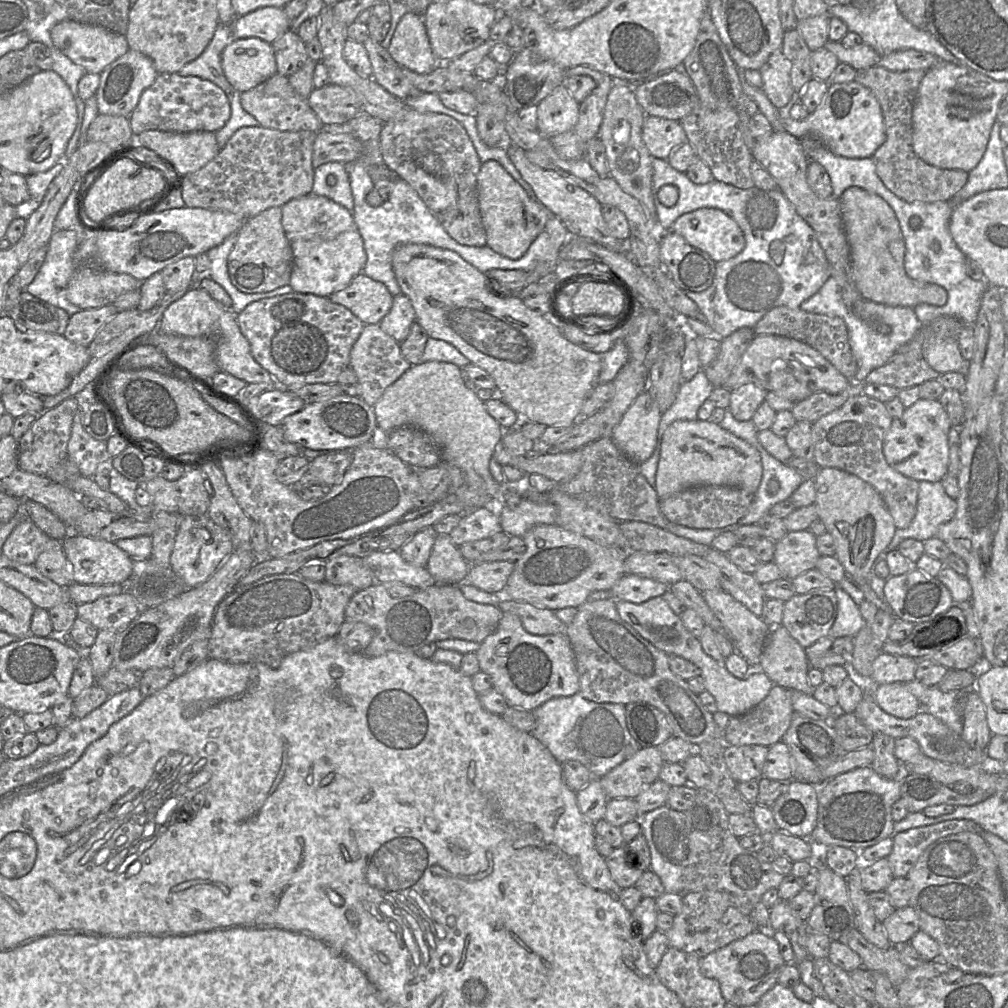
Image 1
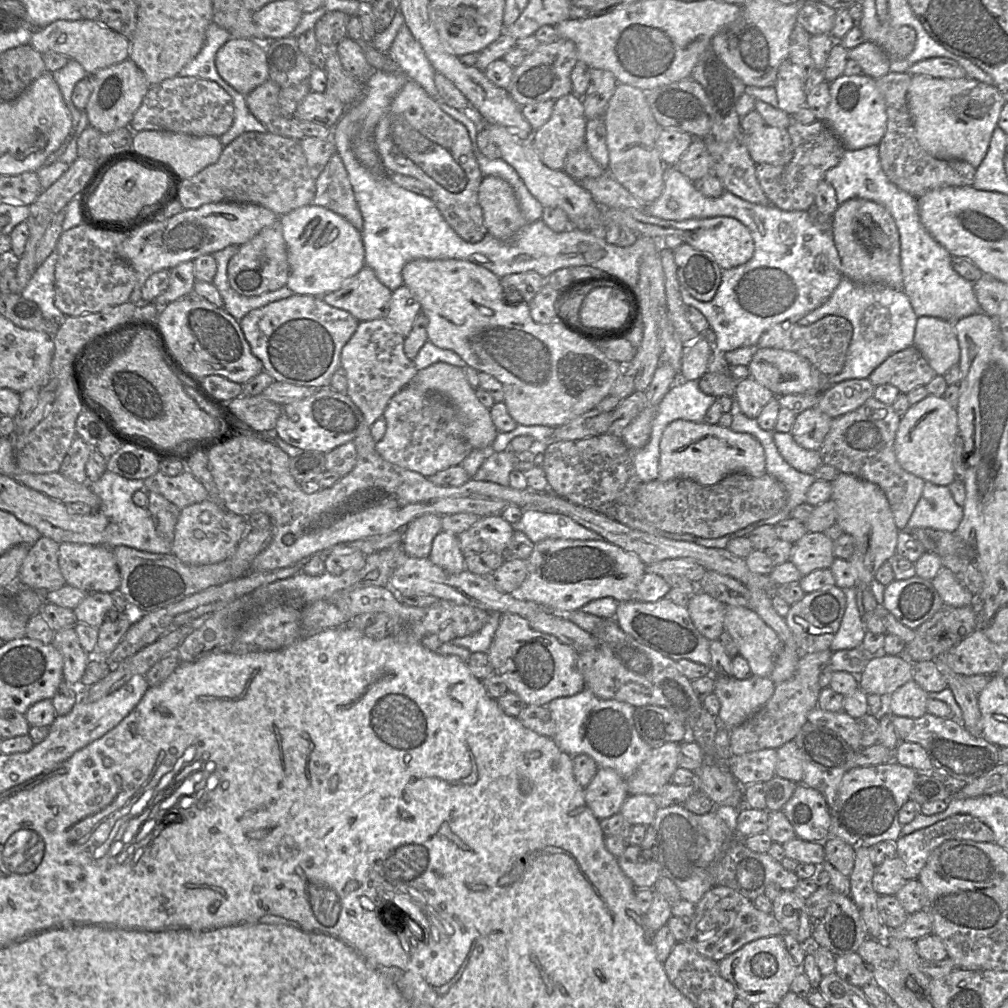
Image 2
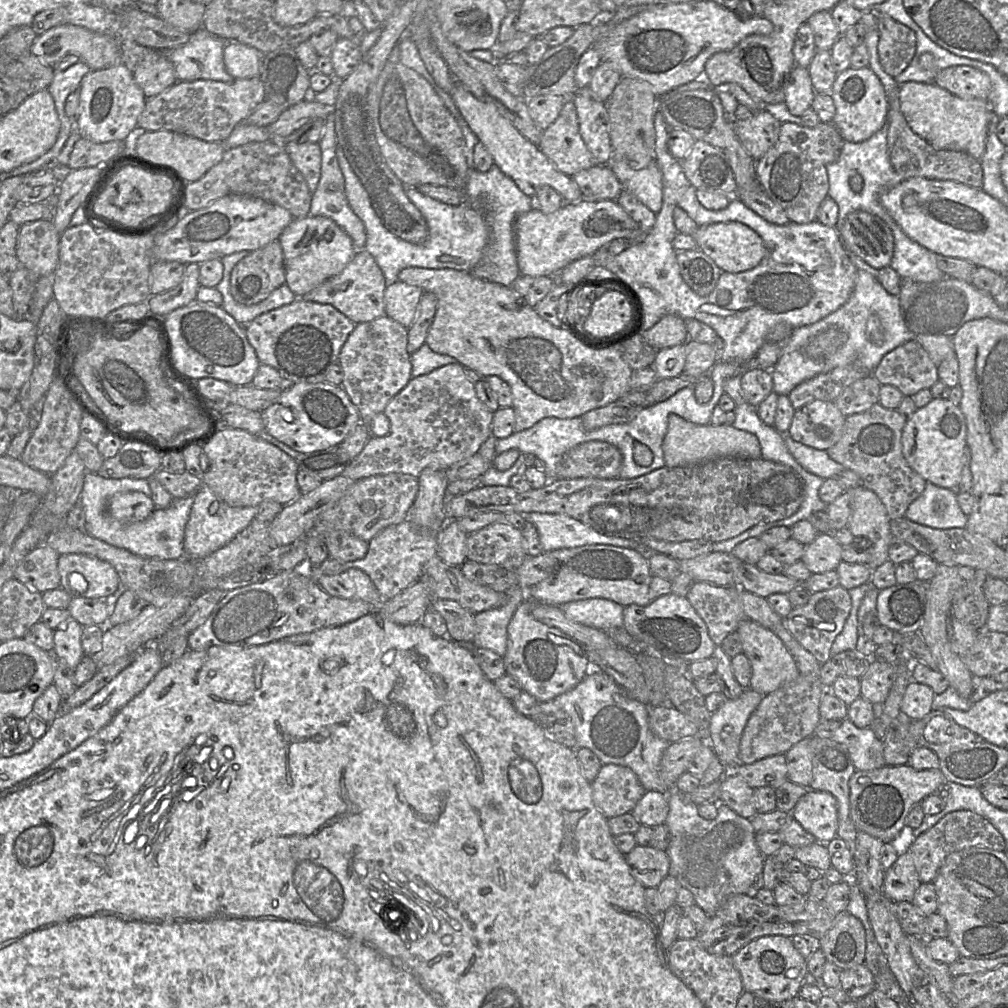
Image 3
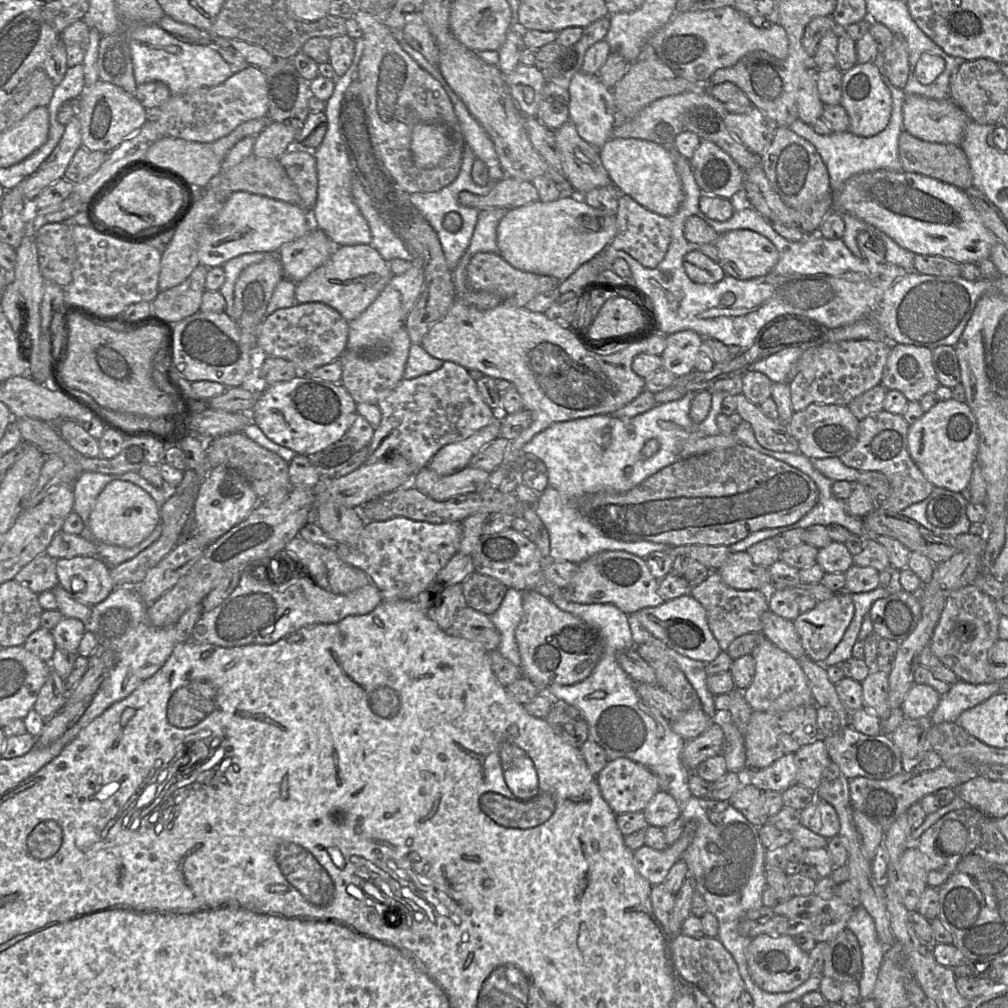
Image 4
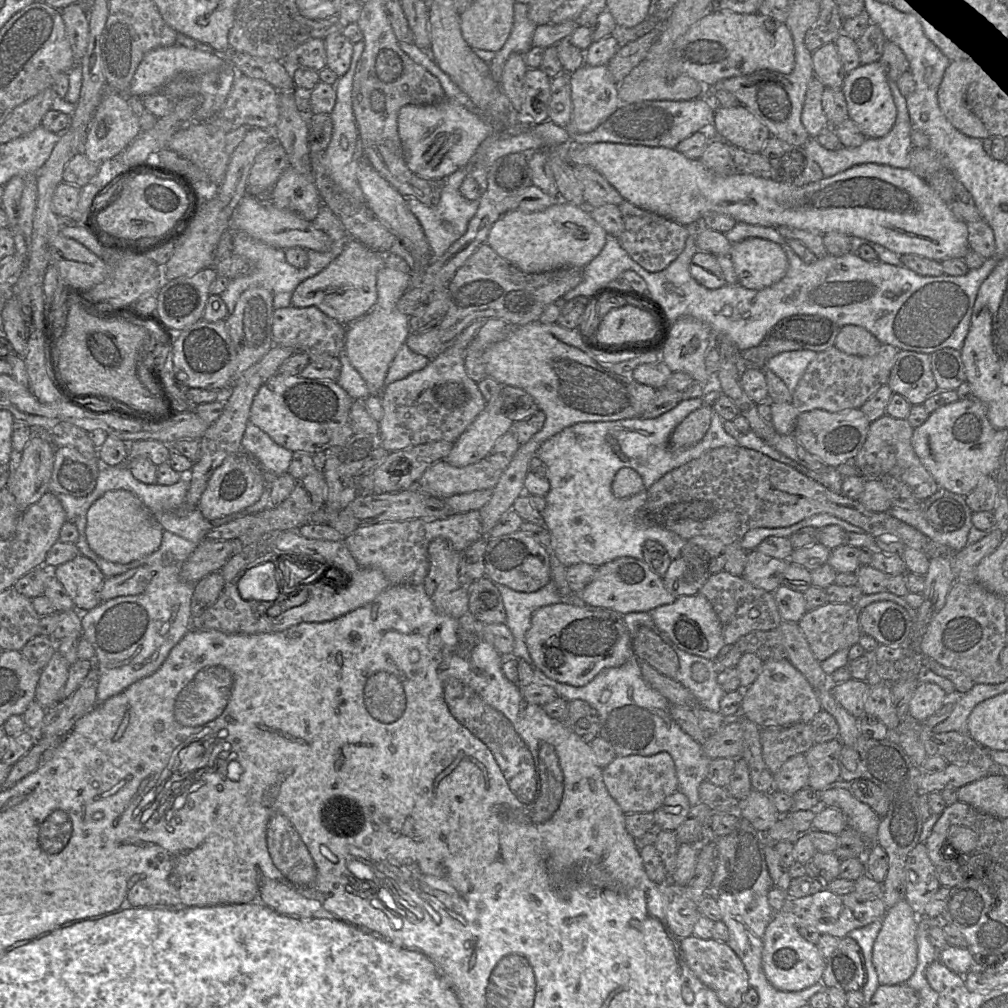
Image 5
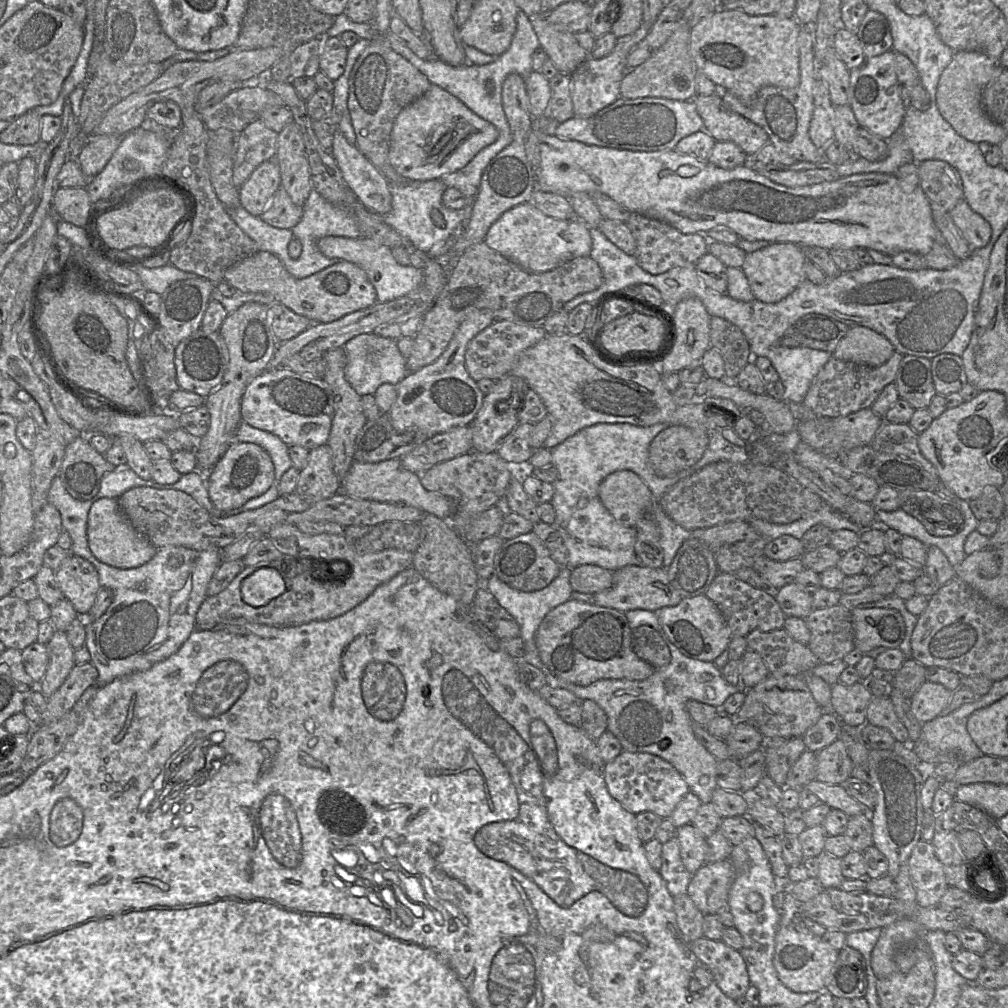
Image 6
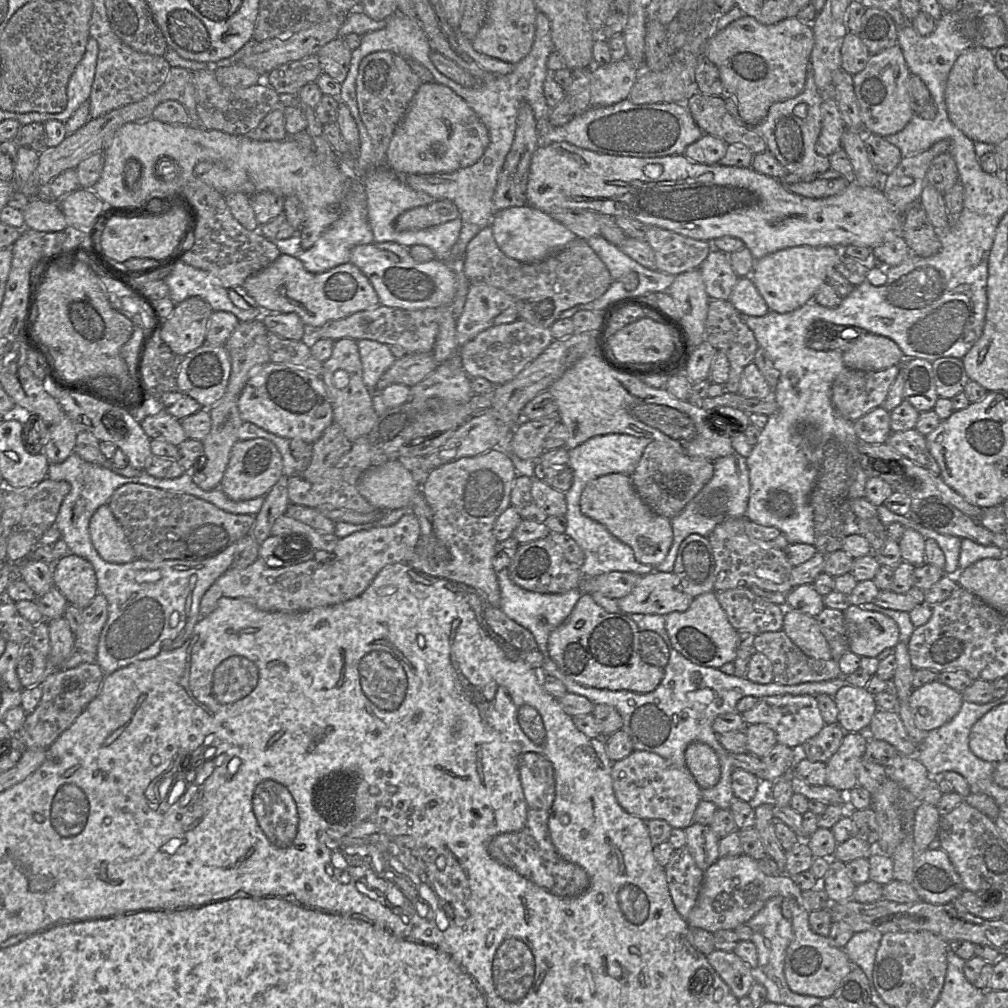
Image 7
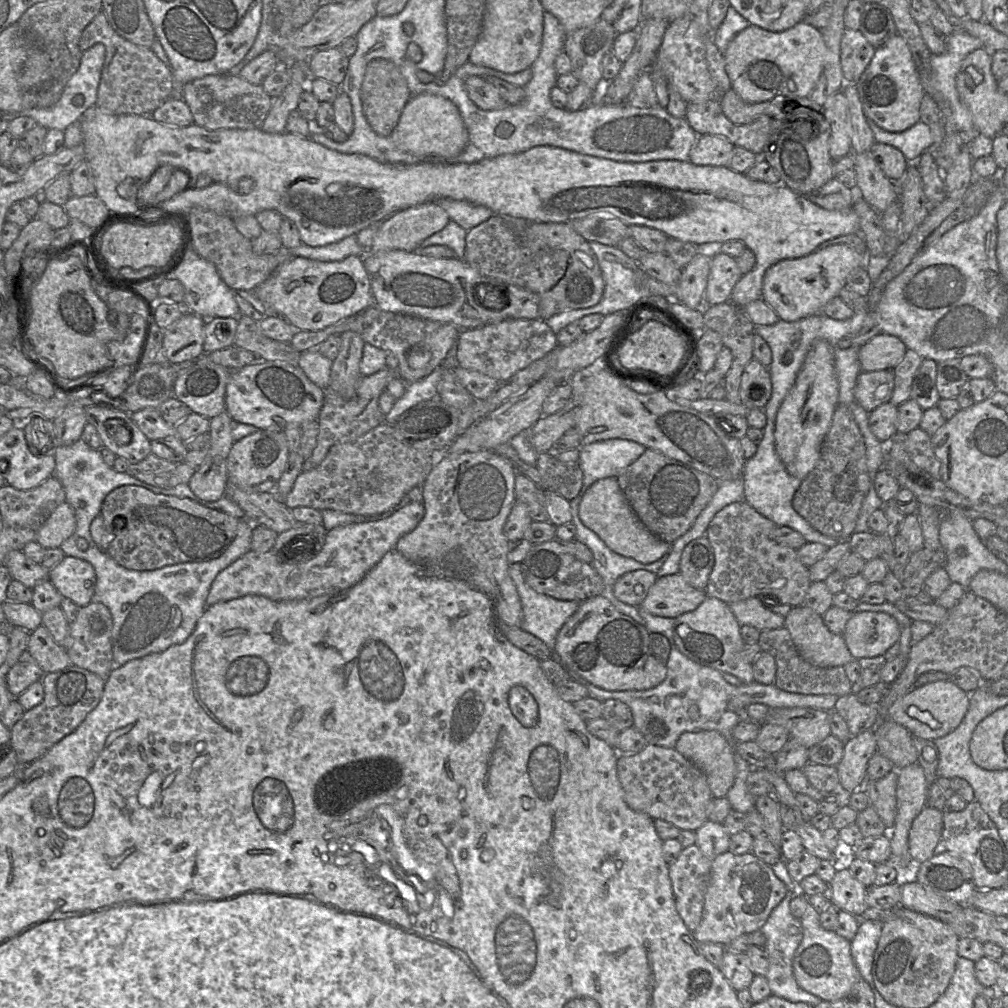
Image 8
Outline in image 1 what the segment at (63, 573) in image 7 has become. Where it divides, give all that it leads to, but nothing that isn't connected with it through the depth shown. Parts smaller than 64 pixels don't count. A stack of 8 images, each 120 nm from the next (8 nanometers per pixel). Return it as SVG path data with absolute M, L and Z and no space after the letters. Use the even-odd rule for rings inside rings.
M70 534L61 542L70 564L74 583L85 585L122 584L125 586L132 574L134 560L115 542L77 534Z

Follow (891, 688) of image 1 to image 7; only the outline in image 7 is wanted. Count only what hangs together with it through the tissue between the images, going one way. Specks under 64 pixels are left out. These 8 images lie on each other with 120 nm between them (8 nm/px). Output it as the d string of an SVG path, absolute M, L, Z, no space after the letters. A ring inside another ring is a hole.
M938 680L913 689L909 698L916 726L927 732L949 722L959 712L962 703L961 692Z

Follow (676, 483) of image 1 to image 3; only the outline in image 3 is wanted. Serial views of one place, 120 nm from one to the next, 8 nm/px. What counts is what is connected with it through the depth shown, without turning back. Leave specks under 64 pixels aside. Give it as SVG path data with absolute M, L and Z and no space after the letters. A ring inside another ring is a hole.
M671 414L668 418L668 428L662 449L665 466L671 468L696 465L723 457L758 459L762 456L757 437L749 432L725 424L719 426L697 425L675 414Z

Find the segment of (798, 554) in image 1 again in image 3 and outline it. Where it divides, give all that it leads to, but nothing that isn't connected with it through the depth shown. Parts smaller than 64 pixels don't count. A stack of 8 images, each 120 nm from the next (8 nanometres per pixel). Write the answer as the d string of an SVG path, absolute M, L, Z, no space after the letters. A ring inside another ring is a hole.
M820 533L805 546L801 561L812 574L836 570L842 561L842 549L833 533Z

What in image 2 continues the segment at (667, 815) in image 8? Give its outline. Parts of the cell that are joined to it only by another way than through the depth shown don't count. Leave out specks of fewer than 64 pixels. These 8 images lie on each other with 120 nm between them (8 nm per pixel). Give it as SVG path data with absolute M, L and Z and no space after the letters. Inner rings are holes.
M598 768L584 791L586 804L599 821L619 813L629 796L626 778L610 768Z

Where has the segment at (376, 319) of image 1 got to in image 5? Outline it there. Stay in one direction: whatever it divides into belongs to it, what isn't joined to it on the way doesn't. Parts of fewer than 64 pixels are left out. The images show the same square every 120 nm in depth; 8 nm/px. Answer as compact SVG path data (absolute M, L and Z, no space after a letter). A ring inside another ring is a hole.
M350 239L342 252L318 274L301 282L291 293L291 306L315 306L328 317L348 325L366 314L377 301L377 273L385 266L384 254Z

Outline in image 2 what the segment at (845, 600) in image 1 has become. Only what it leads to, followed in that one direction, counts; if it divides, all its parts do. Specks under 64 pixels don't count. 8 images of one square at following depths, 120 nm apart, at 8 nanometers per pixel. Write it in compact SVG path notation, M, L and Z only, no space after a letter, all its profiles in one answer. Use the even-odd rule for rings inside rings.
M856 586L843 590L846 595L846 609L829 648L832 652L861 647L867 630L857 608Z

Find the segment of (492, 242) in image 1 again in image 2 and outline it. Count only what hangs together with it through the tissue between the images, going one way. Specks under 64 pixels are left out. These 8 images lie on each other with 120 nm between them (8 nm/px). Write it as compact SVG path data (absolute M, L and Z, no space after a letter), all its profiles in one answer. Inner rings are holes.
M497 176L482 178L478 190L484 225L487 232L500 240L509 240L526 224L511 185Z

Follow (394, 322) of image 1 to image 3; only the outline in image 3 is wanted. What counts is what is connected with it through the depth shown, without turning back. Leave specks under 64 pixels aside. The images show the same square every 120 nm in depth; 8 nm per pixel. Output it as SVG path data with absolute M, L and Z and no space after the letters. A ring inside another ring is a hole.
M402 281L386 287L384 293L385 315L409 328L414 322L424 291Z

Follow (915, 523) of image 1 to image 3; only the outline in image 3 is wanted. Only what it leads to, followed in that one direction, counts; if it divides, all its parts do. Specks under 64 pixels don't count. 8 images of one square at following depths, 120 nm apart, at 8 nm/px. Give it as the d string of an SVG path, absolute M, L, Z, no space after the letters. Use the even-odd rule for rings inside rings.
M927 482L922 494L908 506L904 516L915 523L937 529L965 528L968 515L960 508L957 493L957 489Z

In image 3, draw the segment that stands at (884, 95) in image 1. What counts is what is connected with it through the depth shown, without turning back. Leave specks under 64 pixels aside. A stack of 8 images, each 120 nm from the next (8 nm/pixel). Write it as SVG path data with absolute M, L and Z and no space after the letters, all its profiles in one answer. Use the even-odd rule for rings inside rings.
M899 89L888 93L888 104L887 151L893 169L903 180L921 177L932 180L955 181L972 188L982 188L983 170L979 160L961 151L937 150L915 134L901 112Z

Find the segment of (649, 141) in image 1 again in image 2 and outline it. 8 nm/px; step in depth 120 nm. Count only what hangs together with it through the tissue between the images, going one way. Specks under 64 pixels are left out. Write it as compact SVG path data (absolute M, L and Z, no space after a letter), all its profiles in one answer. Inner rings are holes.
M660 128L656 147L665 166L676 166L694 138L687 132L674 128Z

